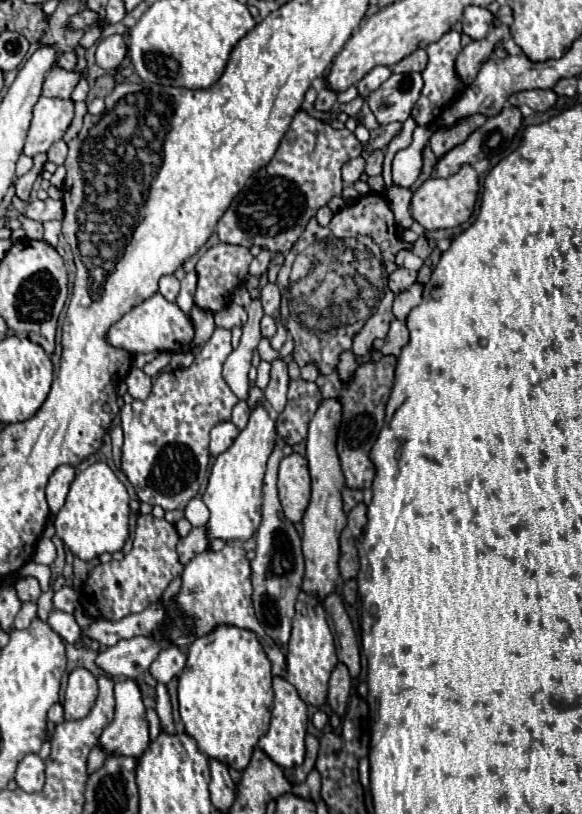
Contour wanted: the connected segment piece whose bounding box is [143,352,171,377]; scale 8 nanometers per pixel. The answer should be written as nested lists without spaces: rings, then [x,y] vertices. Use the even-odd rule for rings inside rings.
[[[162,352],[158,354],[158,357],[156,357],[153,361],[146,364],[143,367],[143,371],[145,374],[147,374],[149,377],[152,377],[154,375],[157,375],[163,368],[169,365],[171,359],[171,354]]]

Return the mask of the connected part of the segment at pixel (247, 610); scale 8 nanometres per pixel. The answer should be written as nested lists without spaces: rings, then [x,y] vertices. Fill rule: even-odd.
[[[230,540],[226,542],[225,548],[221,552],[213,552],[213,550],[205,550],[201,554],[197,554],[183,570],[183,586],[177,592],[179,598],[179,606],[183,610],[185,616],[195,618],[195,634],[187,634],[181,632],[177,628],[169,628],[165,630],[165,634],[173,640],[175,646],[179,646],[181,650],[187,650],[191,646],[191,642],[195,640],[195,636],[203,636],[209,634],[215,626],[221,624],[233,624],[239,628],[249,628],[253,632],[259,634],[259,640],[273,664],[273,676],[285,676],[285,654],[281,652],[281,648],[271,642],[267,634],[263,632],[261,624],[255,618],[253,612],[253,604],[251,604],[251,568],[249,568],[249,560],[245,558],[245,550],[243,544],[238,540]]]

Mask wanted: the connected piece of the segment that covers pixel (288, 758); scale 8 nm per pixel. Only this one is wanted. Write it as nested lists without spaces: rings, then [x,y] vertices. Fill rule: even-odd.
[[[273,678],[275,690],[275,706],[271,712],[271,726],[263,738],[259,738],[259,748],[281,768],[293,768],[303,764],[305,756],[305,734],[307,734],[307,704],[299,698],[295,686],[291,686],[285,678]]]

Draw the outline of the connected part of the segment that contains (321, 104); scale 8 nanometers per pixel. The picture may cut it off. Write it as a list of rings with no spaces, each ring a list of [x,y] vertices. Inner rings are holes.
[[[321,88],[317,94],[317,102],[315,102],[315,110],[331,110],[331,106],[337,102],[337,94],[335,90],[329,88]]]

